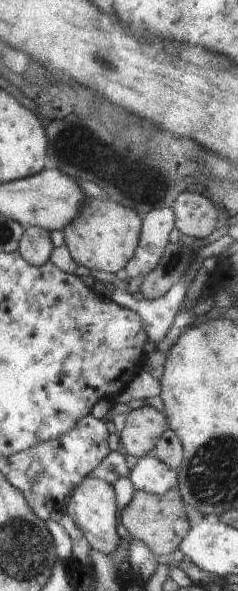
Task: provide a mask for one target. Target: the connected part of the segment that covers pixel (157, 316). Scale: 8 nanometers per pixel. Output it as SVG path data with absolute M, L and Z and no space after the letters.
M184 277L176 282L166 295L153 300L134 299L125 285L111 287L111 289L114 302L139 313L143 324L146 325L146 331L156 347L170 331L174 318L181 310L180 305L187 299Z

